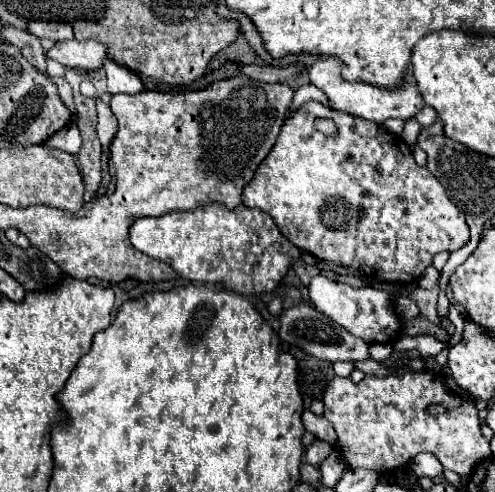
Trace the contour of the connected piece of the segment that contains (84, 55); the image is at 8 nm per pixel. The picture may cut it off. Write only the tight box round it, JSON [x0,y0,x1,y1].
[46,40,110,72]

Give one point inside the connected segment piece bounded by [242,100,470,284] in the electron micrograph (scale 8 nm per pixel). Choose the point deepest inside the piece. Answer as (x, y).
(359, 199)

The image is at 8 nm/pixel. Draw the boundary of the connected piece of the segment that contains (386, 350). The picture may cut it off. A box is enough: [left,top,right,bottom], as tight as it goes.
[370,344,392,362]

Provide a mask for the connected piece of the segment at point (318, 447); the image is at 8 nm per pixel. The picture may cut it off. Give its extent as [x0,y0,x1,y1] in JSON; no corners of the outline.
[306,440,332,466]

